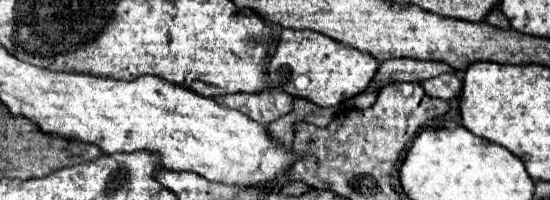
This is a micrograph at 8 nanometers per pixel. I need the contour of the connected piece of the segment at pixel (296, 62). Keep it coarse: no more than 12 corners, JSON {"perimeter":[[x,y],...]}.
{"perimeter":[[283,29],[267,77],[331,107],[363,93],[373,55]]}

